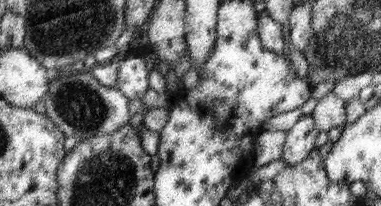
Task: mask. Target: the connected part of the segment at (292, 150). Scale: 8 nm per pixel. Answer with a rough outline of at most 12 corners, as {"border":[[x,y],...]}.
{"border":[[311,115],[301,116],[286,133],[281,159],[302,163],[318,133]]}

